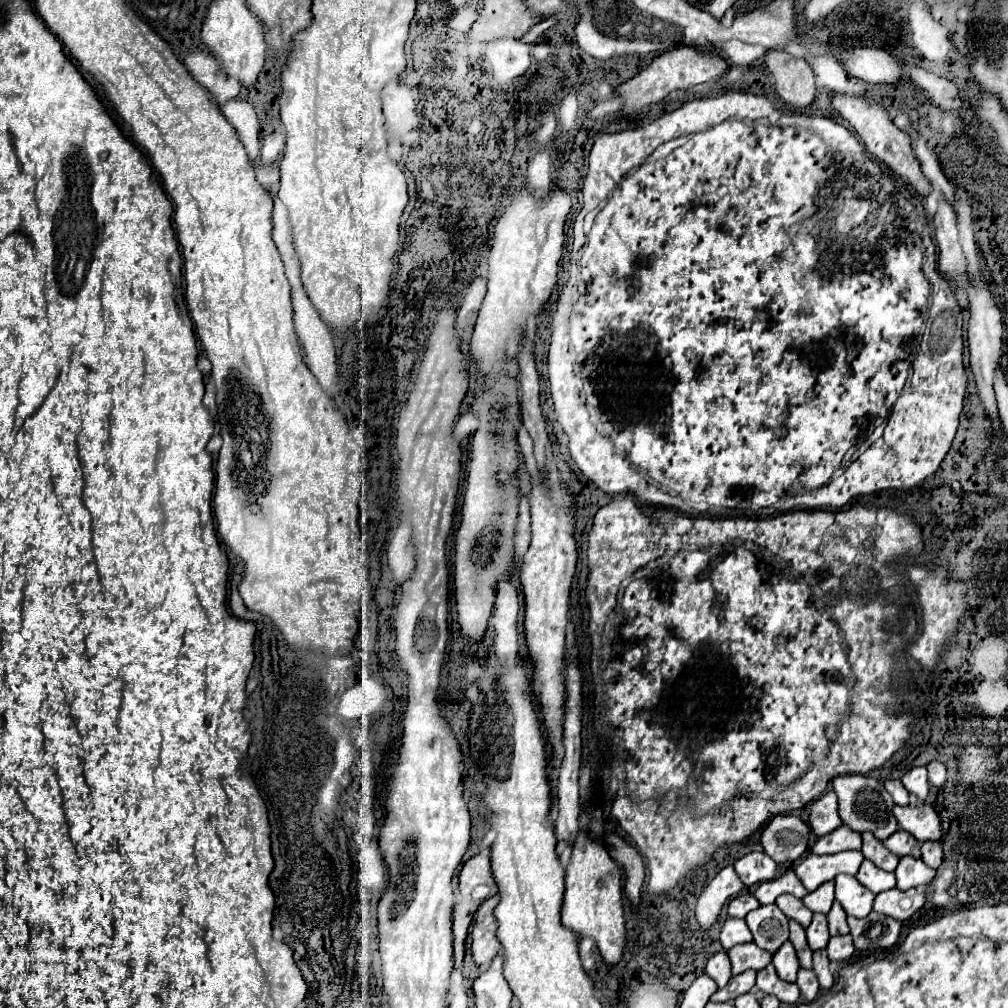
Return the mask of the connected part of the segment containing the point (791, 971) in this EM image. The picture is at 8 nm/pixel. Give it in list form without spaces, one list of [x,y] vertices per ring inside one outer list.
[[[790,941],[782,943],[782,947],[774,953],[774,959],[772,959],[776,971],[778,971],[778,977],[782,981],[788,981],[788,983],[794,983],[796,981],[796,973],[800,969],[800,963],[796,959],[796,951],[792,947]]]

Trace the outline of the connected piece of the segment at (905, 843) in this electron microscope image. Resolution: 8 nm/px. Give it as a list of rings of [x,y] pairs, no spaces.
[[[896,831],[894,835],[890,835],[886,841],[884,841],[884,847],[888,851],[892,851],[894,855],[898,857],[904,857],[904,855],[912,855],[912,857],[920,857],[920,843],[908,835],[906,831]]]

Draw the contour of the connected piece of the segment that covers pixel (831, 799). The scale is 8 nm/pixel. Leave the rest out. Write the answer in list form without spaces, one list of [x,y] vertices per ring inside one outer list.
[[[830,791],[824,797],[820,797],[818,801],[814,801],[814,805],[810,807],[808,823],[812,825],[812,831],[818,837],[832,833],[834,829],[838,829],[842,825],[842,819],[838,815],[838,797],[834,791]]]

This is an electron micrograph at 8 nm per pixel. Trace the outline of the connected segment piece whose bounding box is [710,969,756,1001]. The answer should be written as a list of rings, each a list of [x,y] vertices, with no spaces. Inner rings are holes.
[[[744,971],[744,973],[740,973],[740,975],[734,975],[730,981],[728,981],[728,985],[726,987],[722,987],[722,989],[718,989],[712,997],[710,997],[710,1001],[732,1001],[732,999],[736,999],[738,995],[744,995],[744,993],[748,993],[752,987],[754,987],[754,979],[756,979],[756,971]]]

